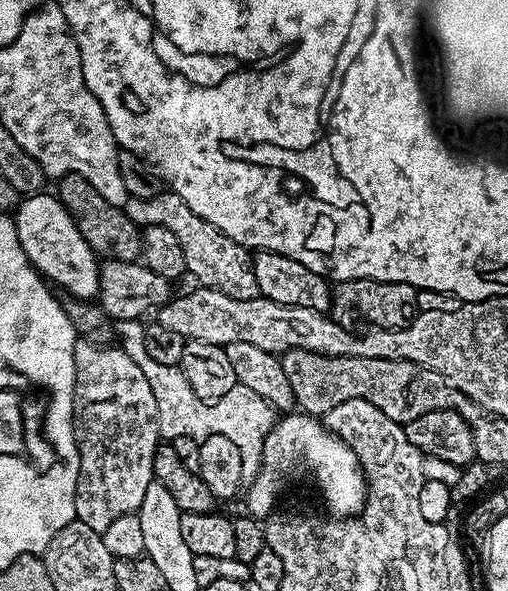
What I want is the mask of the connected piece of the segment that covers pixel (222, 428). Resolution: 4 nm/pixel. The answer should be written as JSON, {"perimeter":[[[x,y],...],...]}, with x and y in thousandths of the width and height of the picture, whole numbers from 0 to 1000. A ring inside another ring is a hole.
{"perimeter":[[[274,541],[226,547],[236,589],[272,616],[301,658],[305,684],[311,689],[311,717],[317,743],[339,746],[350,738],[374,738],[400,746],[413,736],[437,736],[459,746],[476,773],[476,809],[484,819],[504,810],[512,797],[514,765],[524,738],[541,721],[543,697],[516,670],[467,648],[441,672],[413,682],[390,672],[352,619],[315,616],[297,607],[287,594],[285,550]]]}

